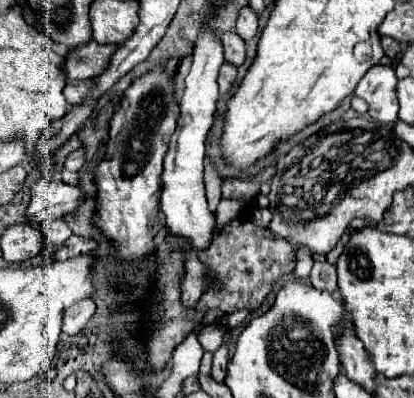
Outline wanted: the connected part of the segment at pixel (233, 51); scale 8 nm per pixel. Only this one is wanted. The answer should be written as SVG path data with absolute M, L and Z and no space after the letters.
M229 31L227 35L221 35L221 39L223 39L223 49L225 49L225 61L239 67L245 61L245 43L243 43L243 39L239 39L239 35L235 31Z

